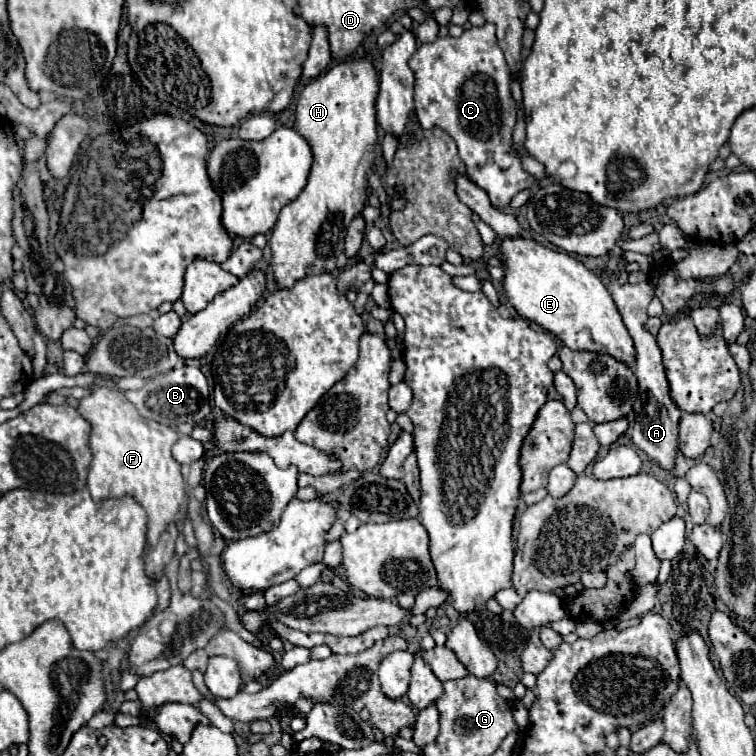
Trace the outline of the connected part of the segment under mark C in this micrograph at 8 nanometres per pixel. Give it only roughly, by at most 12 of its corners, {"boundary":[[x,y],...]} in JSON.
{"boundary":[[495,24],[411,56],[421,128],[507,208],[535,178]]}

